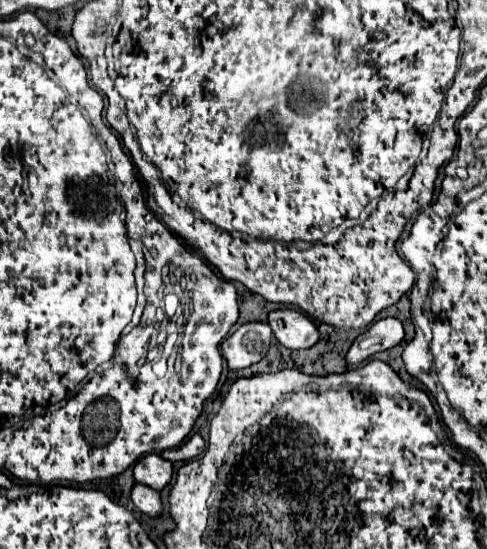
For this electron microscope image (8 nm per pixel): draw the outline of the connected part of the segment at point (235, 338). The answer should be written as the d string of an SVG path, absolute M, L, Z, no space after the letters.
M265 322L243 324L223 342L223 356L229 368L241 370L257 364L271 346L271 328Z

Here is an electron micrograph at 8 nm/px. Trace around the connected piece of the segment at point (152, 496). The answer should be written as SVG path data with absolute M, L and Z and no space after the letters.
M135 484L133 490L131 490L131 498L133 498L133 504L147 516L151 518L157 518L163 514L163 504L161 504L161 496L159 492L143 486L143 484Z

